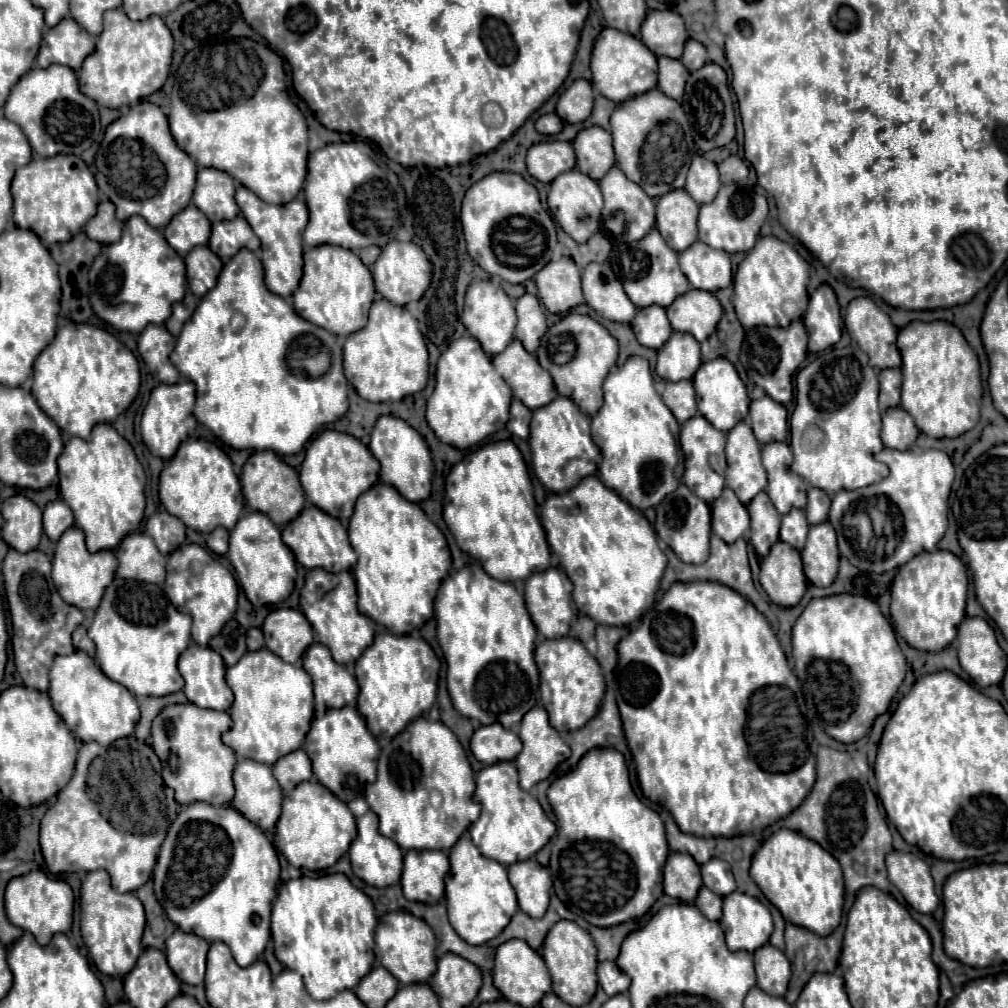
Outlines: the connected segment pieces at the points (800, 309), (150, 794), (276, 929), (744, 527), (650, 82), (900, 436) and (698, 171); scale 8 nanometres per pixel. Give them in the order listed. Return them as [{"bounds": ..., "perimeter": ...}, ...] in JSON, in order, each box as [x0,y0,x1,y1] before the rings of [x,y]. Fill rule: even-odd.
[{"bounds":[733,236,809,328],"perimeter":[[[763,236],[757,240],[755,248],[737,266],[733,280],[733,306],[743,328],[753,326],[787,326],[791,320],[803,316],[807,308],[807,282],[809,264],[797,254],[795,248],[783,240]]]},{"bounds":[41,736,179,892],"perimeter":[[[133,736],[107,748],[87,742],[81,746],[71,782],[41,820],[45,864],[53,874],[105,868],[115,890],[133,892],[149,880],[157,850],[177,810],[179,804],[163,784],[161,764],[151,746]]]},{"bounds":[271,874,377,1000],"perimeter":[[[327,874],[319,878],[297,878],[287,880],[279,886],[277,898],[273,902],[271,912],[271,944],[275,958],[303,976],[303,984],[311,998],[329,1000],[341,990],[351,990],[359,984],[359,980],[371,970],[373,956],[373,932],[377,926],[377,916],[373,910],[373,902],[367,894],[353,886],[353,882],[345,874]]]},{"bounds":[711,488,749,544],"perimeter":[[[725,488],[723,494],[711,502],[711,528],[727,544],[735,542],[749,530],[747,508],[739,502],[731,488]]]},{"bounds":[591,28,657,104],"perimeter":[[[603,28],[595,38],[591,52],[591,72],[593,72],[593,88],[605,98],[621,104],[637,94],[643,94],[657,86],[657,58],[639,42],[639,38],[631,34],[619,34],[619,30]]]},{"bounds":[881,406,919,450],"perimeter":[[[901,406],[891,408],[883,414],[881,438],[887,448],[907,450],[913,446],[917,436],[919,436],[919,428],[915,426],[915,420]]]},{"bounds":[685,156,721,204],"perimeter":[[[695,156],[689,166],[687,182],[685,182],[685,190],[691,194],[691,198],[695,198],[695,202],[699,204],[711,202],[719,186],[721,186],[721,180],[719,180],[717,164],[707,160],[705,156]]]}]

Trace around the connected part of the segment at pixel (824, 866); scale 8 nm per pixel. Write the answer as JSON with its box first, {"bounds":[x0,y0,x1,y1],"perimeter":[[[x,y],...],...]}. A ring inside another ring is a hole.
{"bounds":[749,828,843,936],"perimeter":[[[781,828],[755,852],[749,872],[765,898],[779,908],[787,922],[817,932],[819,936],[827,936],[837,928],[843,910],[841,866],[817,842],[803,838],[795,830]]]}

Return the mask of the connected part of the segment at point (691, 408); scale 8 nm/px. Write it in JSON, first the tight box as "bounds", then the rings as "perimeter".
{"bounds":[661,380,697,424],"perimeter":[[[681,380],[681,382],[667,382],[665,392],[661,394],[663,402],[667,408],[673,412],[679,424],[689,420],[691,416],[697,414],[697,404],[695,404],[695,390],[691,386],[691,380]]]}

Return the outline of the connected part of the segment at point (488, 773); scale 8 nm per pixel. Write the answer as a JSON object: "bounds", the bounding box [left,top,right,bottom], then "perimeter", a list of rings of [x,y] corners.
{"bounds":[469,762,557,866],"perimeter":[[[497,762],[485,766],[477,774],[475,796],[481,802],[481,816],[469,828],[471,840],[483,856],[493,858],[505,866],[533,858],[557,830],[555,822],[545,814],[537,798],[519,786],[513,762]]]}

